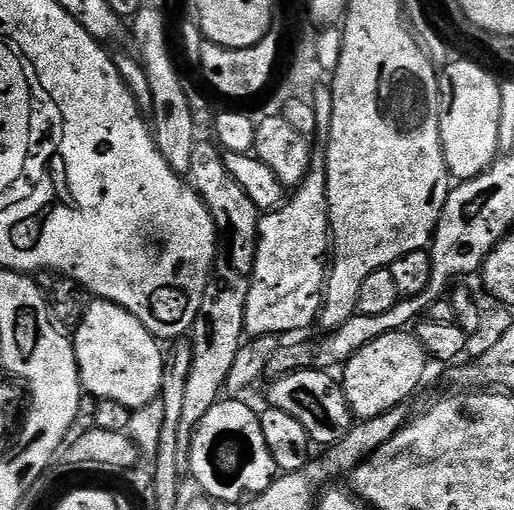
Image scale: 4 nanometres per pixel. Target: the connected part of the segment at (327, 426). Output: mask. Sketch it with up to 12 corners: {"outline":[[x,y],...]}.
{"outline":[[325,368],[272,379],[265,398],[332,448],[355,419]]}

